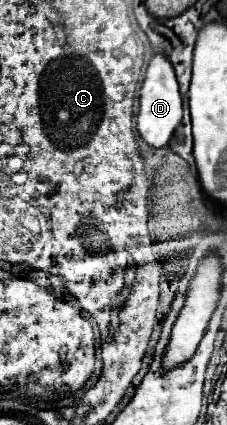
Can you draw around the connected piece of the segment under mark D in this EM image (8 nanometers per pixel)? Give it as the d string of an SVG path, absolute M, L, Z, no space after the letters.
M154 53L146 71L146 85L140 89L140 113L138 113L138 133L152 147L168 145L174 129L182 121L182 97L178 91L178 81L174 67L166 53Z

